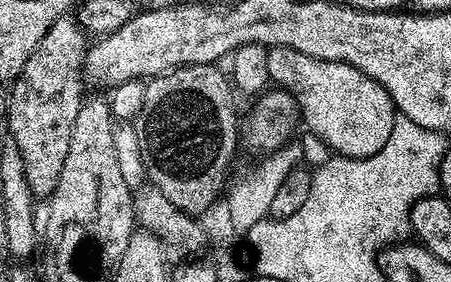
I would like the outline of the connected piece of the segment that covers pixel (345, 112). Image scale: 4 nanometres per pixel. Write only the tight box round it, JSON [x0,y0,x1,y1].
[267,46,397,160]

